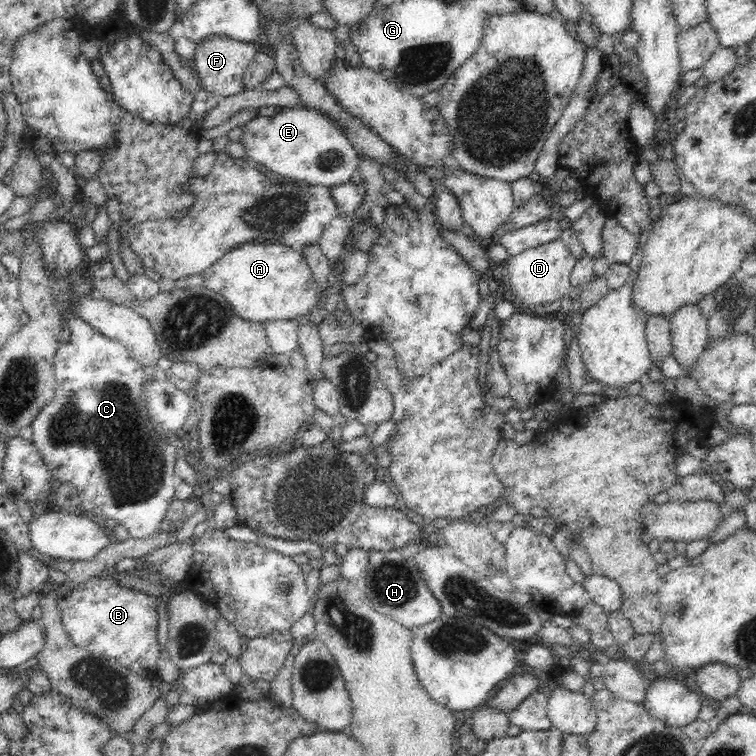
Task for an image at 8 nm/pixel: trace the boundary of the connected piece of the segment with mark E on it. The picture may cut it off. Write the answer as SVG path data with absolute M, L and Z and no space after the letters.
M304 106L283 107L272 117L254 117L243 126L241 143L246 149L247 161L256 163L263 170L270 170L284 176L287 182L321 187L340 186L352 180L352 174L359 165L360 157L357 155L357 150L340 127L320 111L307 109Z

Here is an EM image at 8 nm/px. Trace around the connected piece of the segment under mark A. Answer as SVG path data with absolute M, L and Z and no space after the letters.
M246 242L227 252L217 260L203 275L203 285L216 292L231 304L234 312L244 320L267 324L273 320L294 320L302 314L307 315L317 304L316 281L310 265L302 251L294 250L285 244Z

